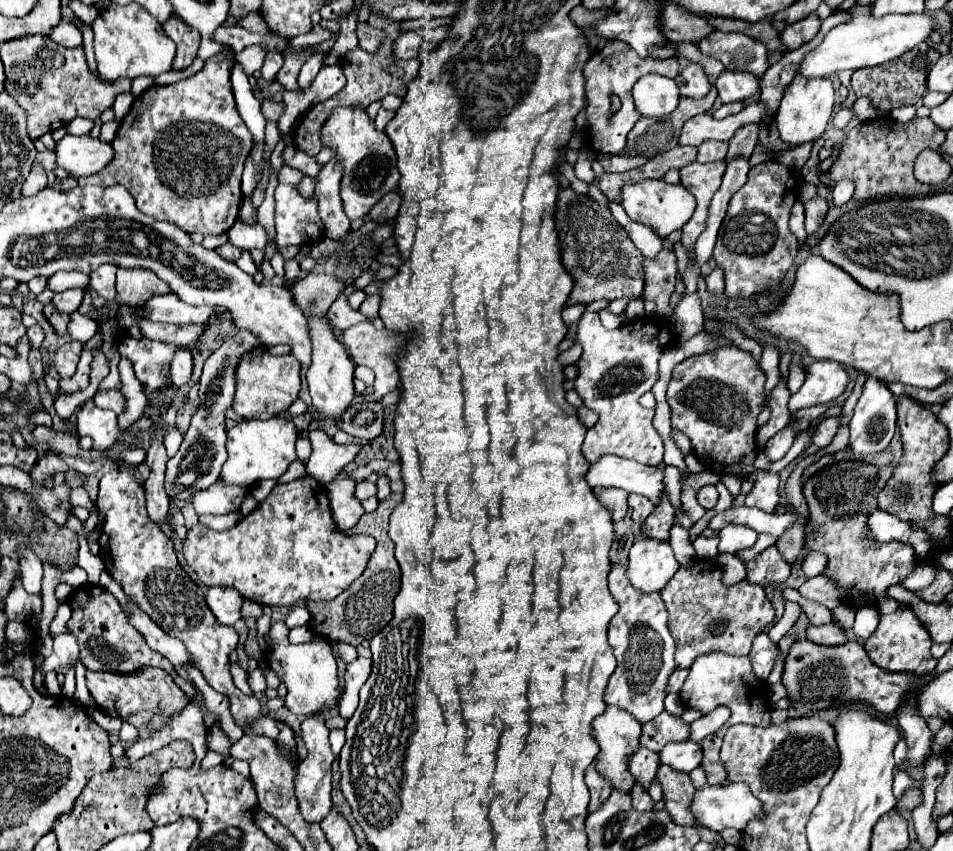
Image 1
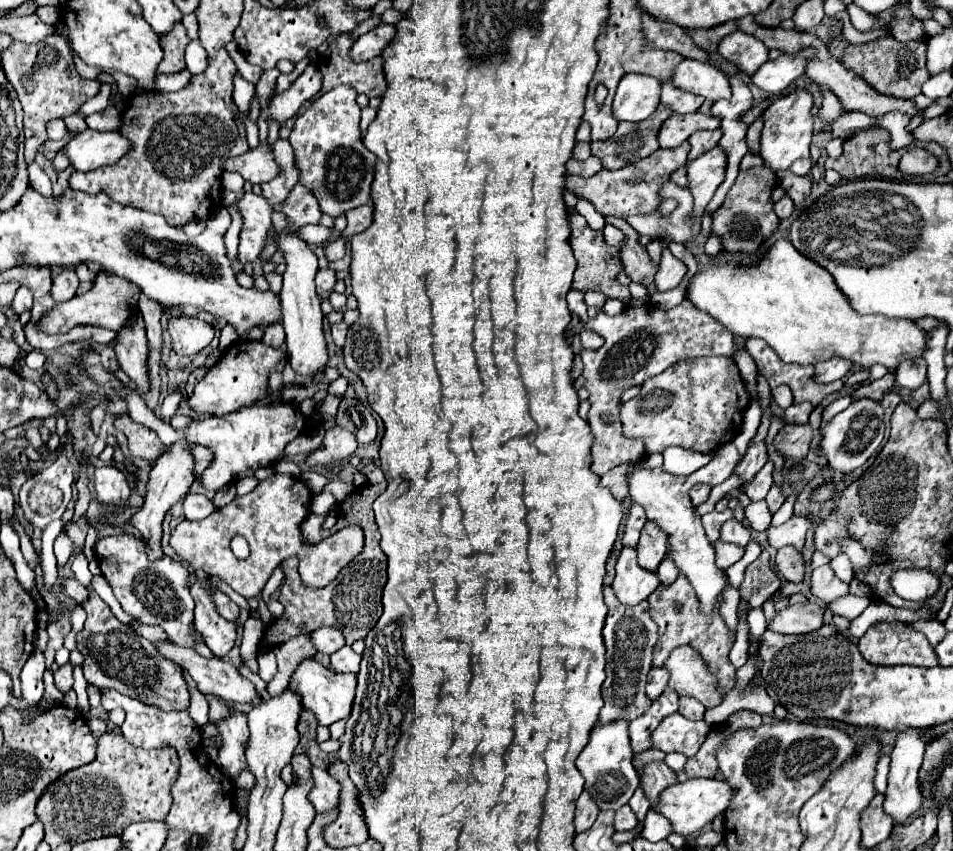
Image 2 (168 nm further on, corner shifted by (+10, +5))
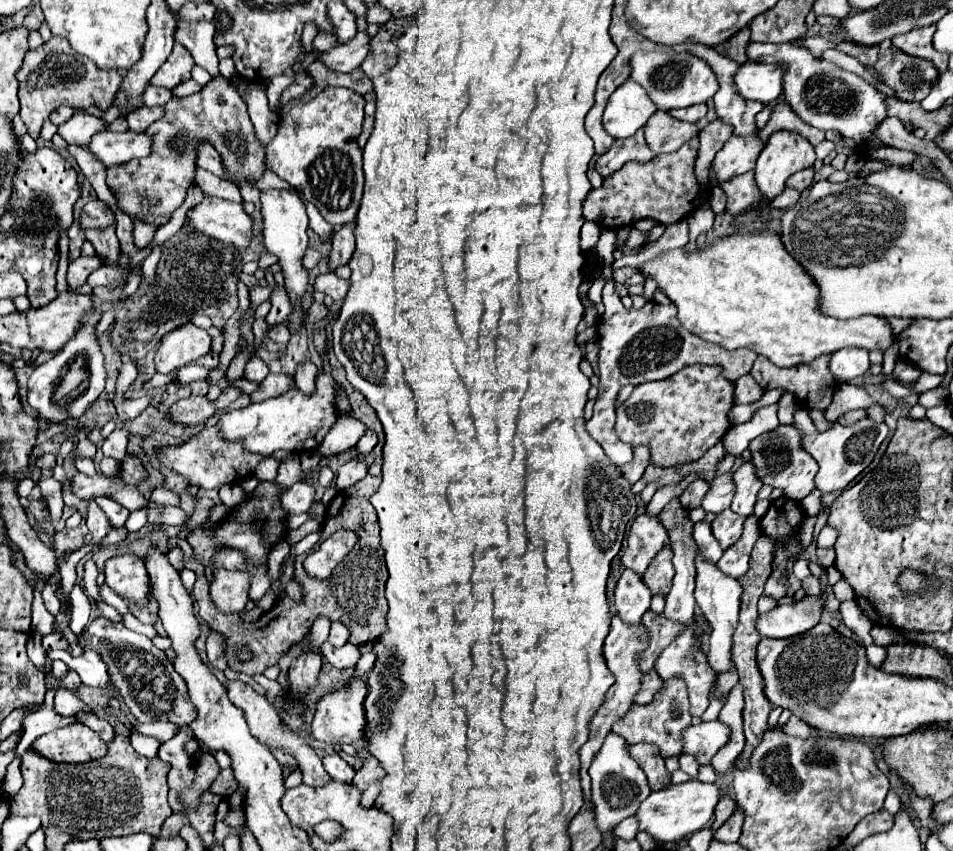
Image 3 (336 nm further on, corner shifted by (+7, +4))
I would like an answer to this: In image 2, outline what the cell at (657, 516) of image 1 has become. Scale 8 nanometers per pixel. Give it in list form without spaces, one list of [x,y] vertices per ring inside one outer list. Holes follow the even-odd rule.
[[[646,522],[638,542],[638,564],[650,572],[656,572],[666,552],[668,552],[666,534],[654,522]]]

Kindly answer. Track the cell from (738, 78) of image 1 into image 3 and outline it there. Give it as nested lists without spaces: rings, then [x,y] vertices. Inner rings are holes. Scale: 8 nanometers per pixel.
[[[673,49],[633,55],[631,79],[635,79],[639,85],[643,85],[645,91],[649,91],[649,97],[653,99],[653,103],[663,111],[673,109],[673,107],[689,107],[695,103],[705,103],[719,89],[717,77],[711,71],[711,67],[707,67],[705,61],[701,61],[689,53],[675,53]]]

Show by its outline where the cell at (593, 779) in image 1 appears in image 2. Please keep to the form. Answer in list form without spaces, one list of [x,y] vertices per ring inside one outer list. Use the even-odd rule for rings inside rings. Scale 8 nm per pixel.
[[[584,790],[584,794],[578,798],[578,804],[576,804],[576,816],[574,816],[576,832],[590,830],[596,816],[598,816],[598,806],[590,798],[590,794]]]

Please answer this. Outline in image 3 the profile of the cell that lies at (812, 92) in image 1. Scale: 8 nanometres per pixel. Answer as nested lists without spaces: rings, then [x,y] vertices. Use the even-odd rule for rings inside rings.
[[[795,131],[771,133],[755,165],[755,181],[759,183],[761,195],[773,199],[785,189],[787,177],[813,167],[813,163],[815,151],[805,137]]]

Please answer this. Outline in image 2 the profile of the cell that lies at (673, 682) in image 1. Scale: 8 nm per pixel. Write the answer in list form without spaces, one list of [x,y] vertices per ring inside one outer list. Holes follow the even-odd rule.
[[[652,668],[648,674],[648,684],[646,684],[646,696],[658,698],[658,694],[662,694],[662,690],[668,686],[668,670],[666,668]]]

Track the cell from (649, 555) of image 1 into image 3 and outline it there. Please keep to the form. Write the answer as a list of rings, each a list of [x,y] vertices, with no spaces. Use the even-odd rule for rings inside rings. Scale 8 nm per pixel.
[[[631,569],[623,571],[621,579],[617,581],[615,593],[617,593],[617,607],[615,609],[617,609],[619,617],[625,619],[627,623],[637,623],[651,605],[649,587]]]

